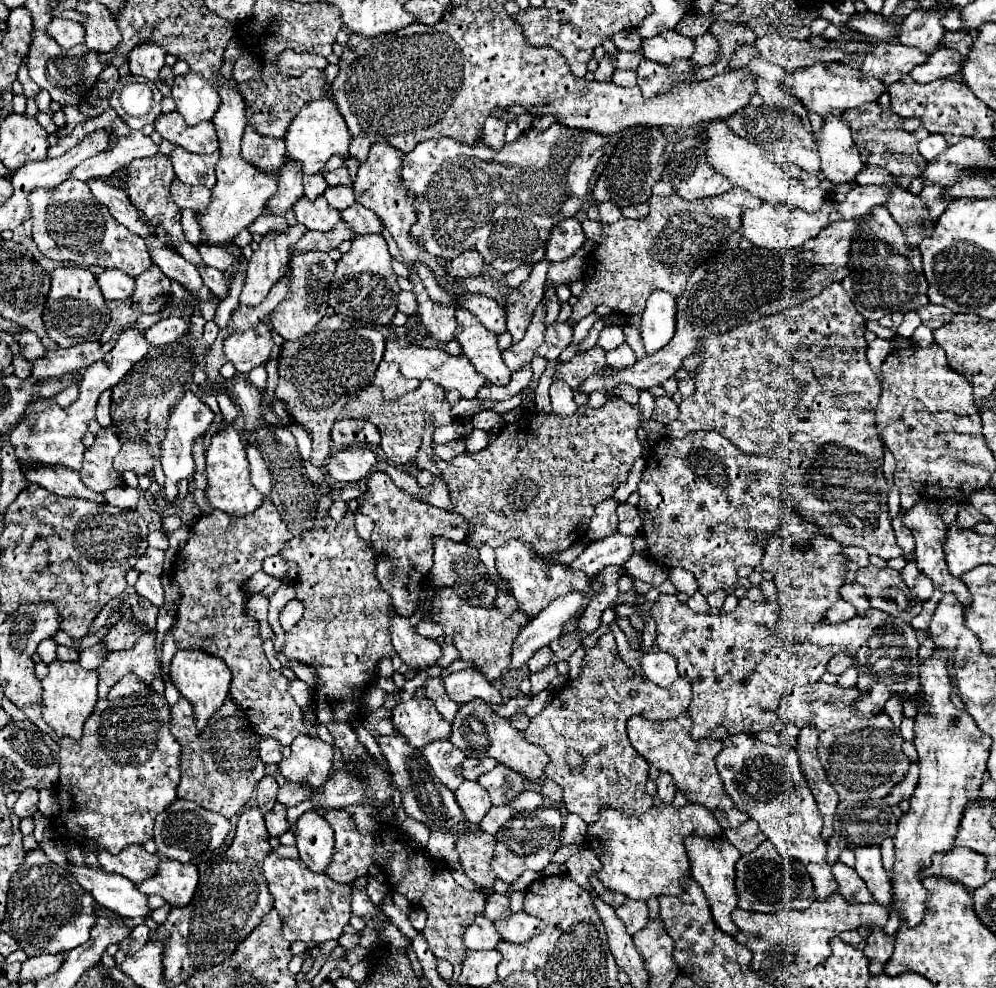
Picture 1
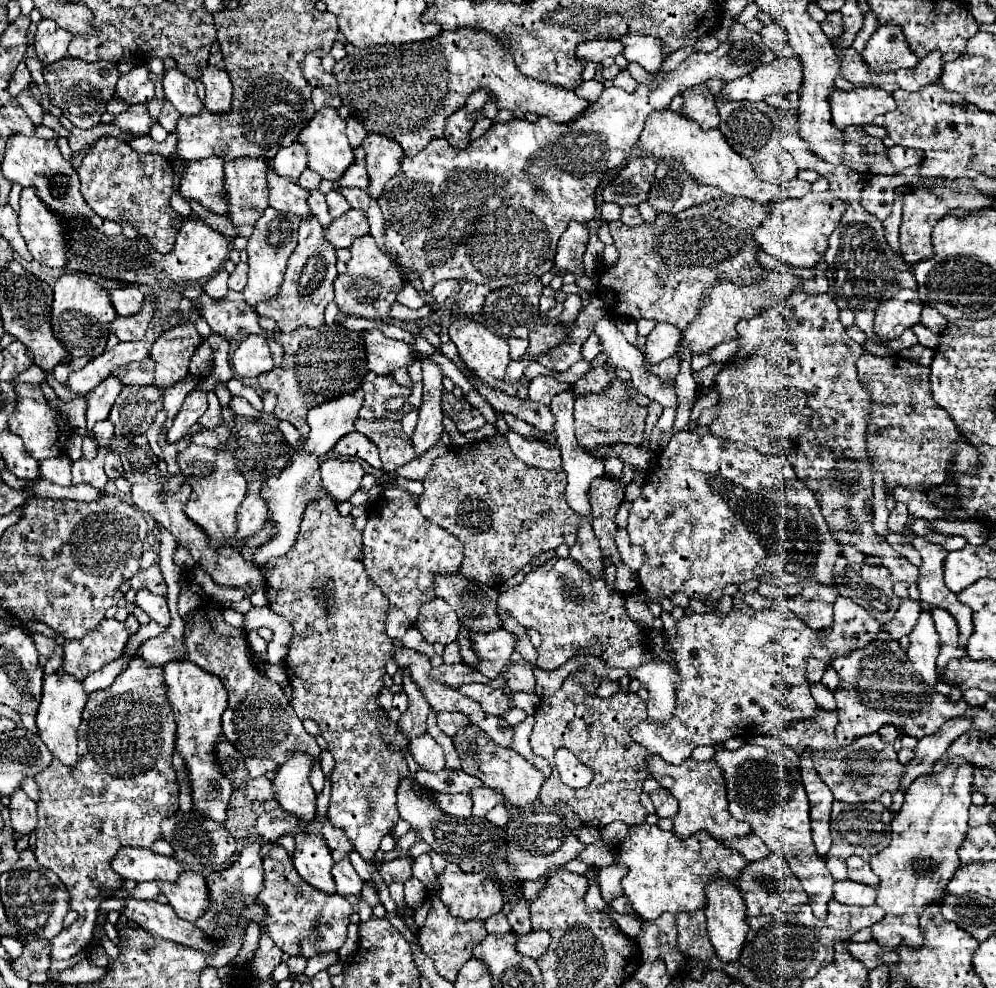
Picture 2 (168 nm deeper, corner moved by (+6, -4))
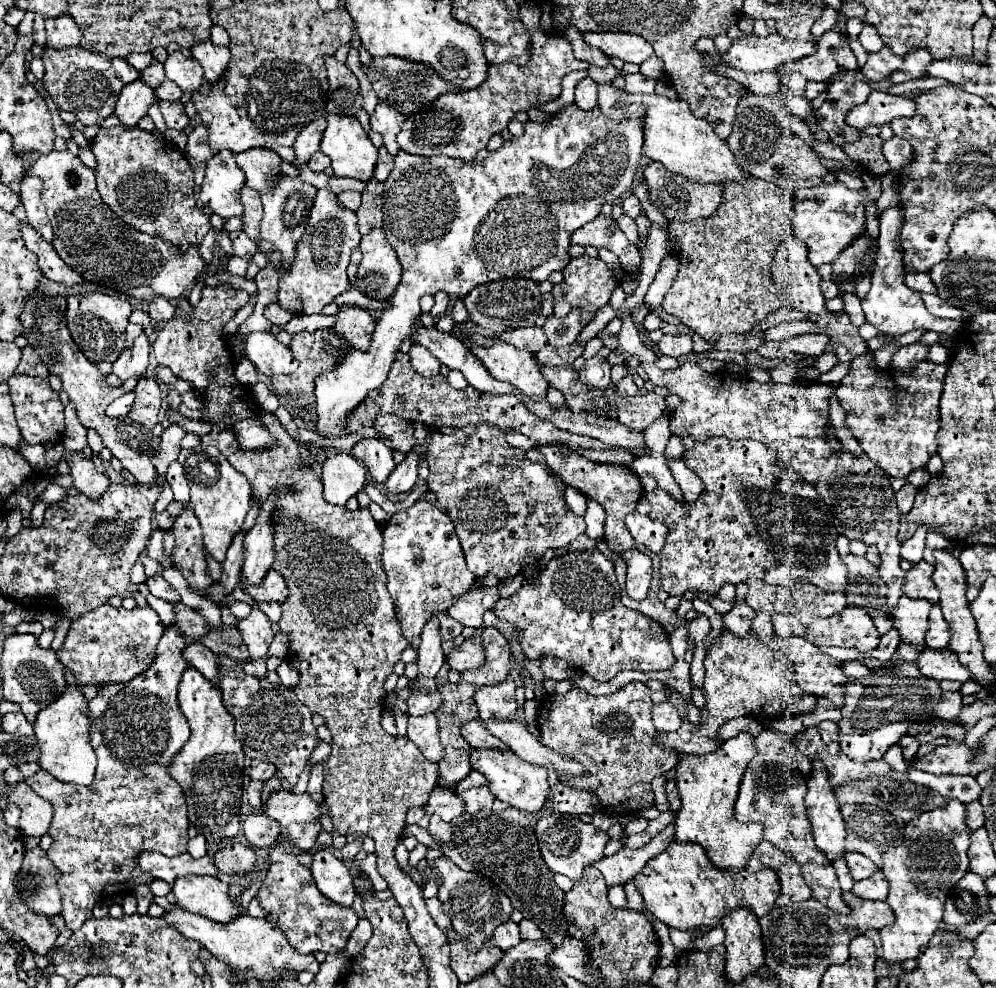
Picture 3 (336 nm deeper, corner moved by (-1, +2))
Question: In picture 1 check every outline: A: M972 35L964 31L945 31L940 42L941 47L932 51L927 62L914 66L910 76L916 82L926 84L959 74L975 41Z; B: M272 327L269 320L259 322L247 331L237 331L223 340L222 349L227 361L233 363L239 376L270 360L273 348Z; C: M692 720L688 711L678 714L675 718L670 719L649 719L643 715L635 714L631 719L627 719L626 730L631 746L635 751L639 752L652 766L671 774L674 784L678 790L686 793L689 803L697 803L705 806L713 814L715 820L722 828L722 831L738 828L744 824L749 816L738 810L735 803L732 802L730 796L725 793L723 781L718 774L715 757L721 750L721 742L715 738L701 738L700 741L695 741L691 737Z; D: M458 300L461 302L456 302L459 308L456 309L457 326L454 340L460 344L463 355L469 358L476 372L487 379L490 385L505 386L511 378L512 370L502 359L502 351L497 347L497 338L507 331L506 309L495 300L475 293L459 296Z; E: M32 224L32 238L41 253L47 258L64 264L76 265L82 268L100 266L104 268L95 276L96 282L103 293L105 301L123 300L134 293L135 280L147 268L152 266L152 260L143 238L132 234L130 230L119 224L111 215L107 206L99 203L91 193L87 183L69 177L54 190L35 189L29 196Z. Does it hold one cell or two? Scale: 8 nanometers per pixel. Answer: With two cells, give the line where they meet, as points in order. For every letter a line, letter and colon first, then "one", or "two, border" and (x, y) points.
A: two, border (941, 46), (953, 47), (964, 58)
B: one
C: one
D: two, border (459, 308), (468, 309), (488, 329), (497, 335)
E: two, border (104, 269), (120, 269), (133, 277)

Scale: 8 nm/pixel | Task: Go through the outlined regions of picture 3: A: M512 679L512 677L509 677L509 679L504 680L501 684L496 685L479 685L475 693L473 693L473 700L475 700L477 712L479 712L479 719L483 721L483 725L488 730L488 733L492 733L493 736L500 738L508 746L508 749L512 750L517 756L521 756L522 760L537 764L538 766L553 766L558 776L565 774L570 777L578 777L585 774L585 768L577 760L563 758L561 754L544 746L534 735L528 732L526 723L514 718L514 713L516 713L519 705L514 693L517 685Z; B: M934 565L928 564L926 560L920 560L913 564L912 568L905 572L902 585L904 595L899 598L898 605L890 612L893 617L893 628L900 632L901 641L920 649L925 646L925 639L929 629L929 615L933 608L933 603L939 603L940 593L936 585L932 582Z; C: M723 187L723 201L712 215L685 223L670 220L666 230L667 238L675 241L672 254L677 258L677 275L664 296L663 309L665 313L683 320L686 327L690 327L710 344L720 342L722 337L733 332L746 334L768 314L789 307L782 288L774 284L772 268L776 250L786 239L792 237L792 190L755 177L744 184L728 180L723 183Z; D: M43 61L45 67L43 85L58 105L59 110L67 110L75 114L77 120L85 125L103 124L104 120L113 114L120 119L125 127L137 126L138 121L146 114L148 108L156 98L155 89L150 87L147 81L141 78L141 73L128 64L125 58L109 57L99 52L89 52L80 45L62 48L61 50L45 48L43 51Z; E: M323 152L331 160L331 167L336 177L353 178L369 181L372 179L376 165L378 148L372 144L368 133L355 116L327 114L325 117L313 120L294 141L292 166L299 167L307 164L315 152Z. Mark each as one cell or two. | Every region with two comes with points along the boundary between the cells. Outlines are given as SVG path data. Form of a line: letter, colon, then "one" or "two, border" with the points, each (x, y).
A: two, border (513, 717), (494, 717), (483, 721)
B: two, border (904, 594), (912, 597), (924, 597), (932, 603)
C: one
D: two, border (140, 77), (129, 81), (119, 91), (113, 113)
E: two, border (325, 117), (321, 134), (319, 150)

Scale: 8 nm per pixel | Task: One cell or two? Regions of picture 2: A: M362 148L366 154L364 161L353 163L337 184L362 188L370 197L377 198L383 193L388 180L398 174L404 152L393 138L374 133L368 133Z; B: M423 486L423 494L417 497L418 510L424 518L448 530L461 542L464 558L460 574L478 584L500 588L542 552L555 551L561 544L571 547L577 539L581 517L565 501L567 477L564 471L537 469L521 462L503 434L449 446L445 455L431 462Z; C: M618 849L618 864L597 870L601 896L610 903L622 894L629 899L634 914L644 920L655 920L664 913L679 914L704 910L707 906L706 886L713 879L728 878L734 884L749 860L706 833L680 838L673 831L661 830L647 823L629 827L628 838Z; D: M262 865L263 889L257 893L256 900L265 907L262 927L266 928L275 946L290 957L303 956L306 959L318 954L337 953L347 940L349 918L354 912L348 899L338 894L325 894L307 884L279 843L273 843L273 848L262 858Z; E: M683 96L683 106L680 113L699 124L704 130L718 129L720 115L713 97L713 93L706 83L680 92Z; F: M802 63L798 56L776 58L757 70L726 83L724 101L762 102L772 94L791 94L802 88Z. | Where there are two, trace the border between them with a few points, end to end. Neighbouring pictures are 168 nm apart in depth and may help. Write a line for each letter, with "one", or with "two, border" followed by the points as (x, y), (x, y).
A: two, border (364, 160), (369, 178), (366, 189)
B: one
C: two, border (617, 864), (622, 864), (626, 869), (621, 881), (621, 891), (623, 893)
D: one
E: one
F: one

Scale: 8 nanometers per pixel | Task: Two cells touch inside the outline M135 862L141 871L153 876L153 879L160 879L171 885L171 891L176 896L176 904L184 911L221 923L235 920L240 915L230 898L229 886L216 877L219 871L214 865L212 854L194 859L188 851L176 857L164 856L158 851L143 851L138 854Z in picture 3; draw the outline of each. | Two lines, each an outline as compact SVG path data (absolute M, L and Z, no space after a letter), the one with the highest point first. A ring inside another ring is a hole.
M143 851L138 854L135 862L141 871L153 876L153 879L165 881L168 885L172 885L176 878L187 874L216 877L219 872L214 865L212 854L194 859L188 851L176 857L164 856L158 851Z
M196 874L180 876L173 881L171 891L176 896L176 904L184 911L193 912L210 920L215 920L215 922L227 923L240 915L230 898L229 886L218 877Z

